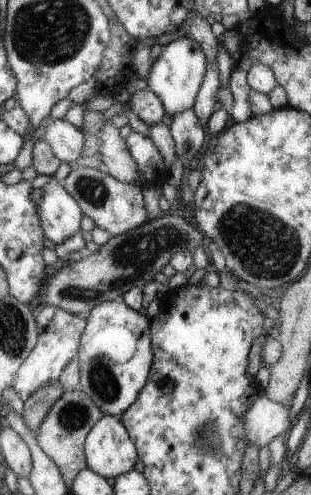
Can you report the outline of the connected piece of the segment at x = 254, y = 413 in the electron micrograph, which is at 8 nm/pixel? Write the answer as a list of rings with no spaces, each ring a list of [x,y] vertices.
[[[259,390],[259,392],[257,393],[257,397],[254,399],[253,404],[250,405],[250,408],[247,409],[245,416],[242,417],[242,422],[243,422],[242,439],[245,440],[245,443],[247,445],[255,444],[258,447],[258,449],[260,449],[262,446],[268,444],[272,440],[272,438],[278,436],[278,434],[282,434],[286,430],[286,428],[290,426],[288,421],[288,412],[290,410],[291,401],[292,400],[290,400],[290,404],[288,405],[274,403],[265,395],[264,390]]]

